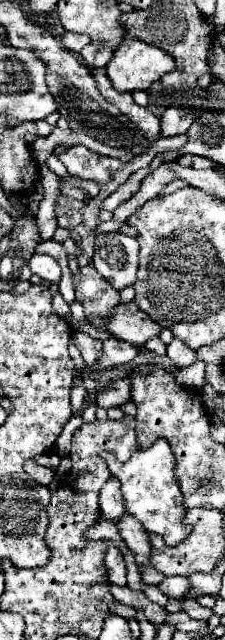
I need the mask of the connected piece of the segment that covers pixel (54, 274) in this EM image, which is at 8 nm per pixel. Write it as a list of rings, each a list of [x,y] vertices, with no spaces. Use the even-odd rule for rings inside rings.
[[[33,254],[29,260],[29,268],[33,274],[41,276],[43,280],[57,284],[61,278],[61,268],[59,264],[51,258],[51,256],[41,256],[41,254]]]

